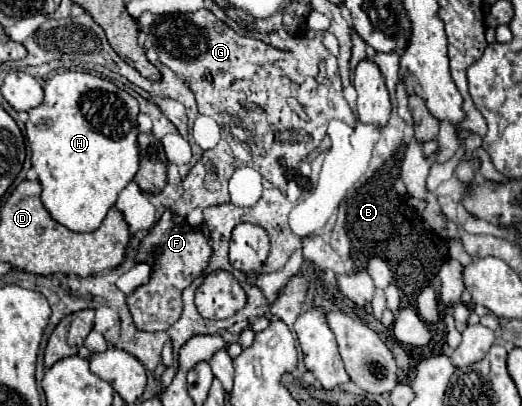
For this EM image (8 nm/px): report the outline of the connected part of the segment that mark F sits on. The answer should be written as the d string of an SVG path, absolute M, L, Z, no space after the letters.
M165 210L155 228L141 240L135 254L135 262L145 262L153 268L149 282L127 296L127 306L135 328L147 332L169 330L183 312L183 290L205 272L209 258L211 238L207 238L207 230L203 230L203 226L189 226L187 222L181 222L171 210Z

